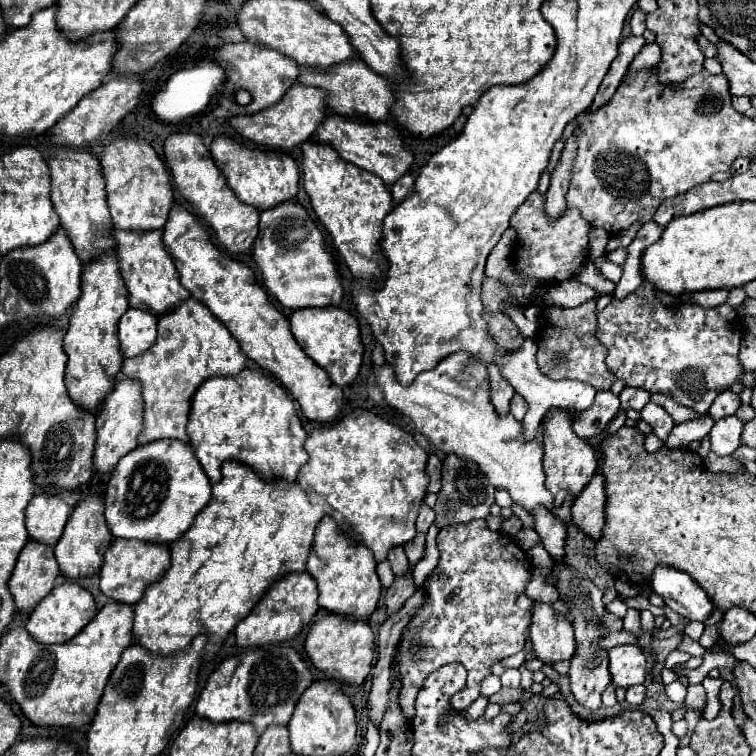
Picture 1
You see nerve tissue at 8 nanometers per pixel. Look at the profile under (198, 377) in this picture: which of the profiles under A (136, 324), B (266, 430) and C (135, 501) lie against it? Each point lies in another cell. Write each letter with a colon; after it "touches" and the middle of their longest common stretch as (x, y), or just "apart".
A: touches (151, 346)
B: touches (197, 390)
C: touches (164, 439)

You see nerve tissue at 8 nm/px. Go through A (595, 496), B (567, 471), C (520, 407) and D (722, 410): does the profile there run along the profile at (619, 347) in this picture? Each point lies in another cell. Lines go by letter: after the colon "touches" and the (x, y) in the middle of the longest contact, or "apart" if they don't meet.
A: apart
B: apart
C: apart
D: touches (715, 398)

